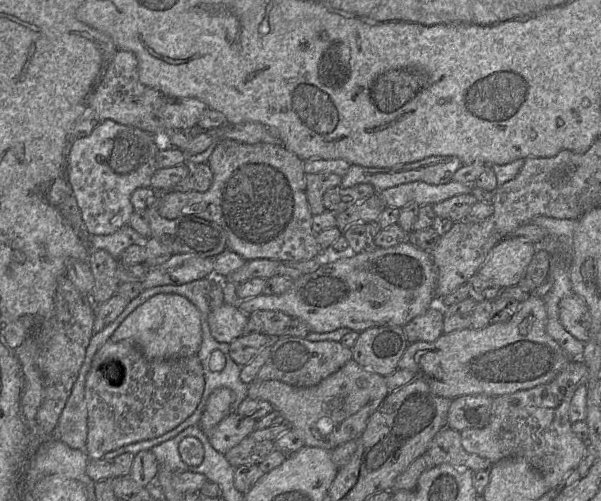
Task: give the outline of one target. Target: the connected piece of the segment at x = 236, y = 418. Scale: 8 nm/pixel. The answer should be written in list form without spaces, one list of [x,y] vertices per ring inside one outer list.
[[[238,412],[229,413],[207,437],[213,448],[225,456],[241,441],[251,436],[256,429],[256,423],[254,419],[241,416]]]

